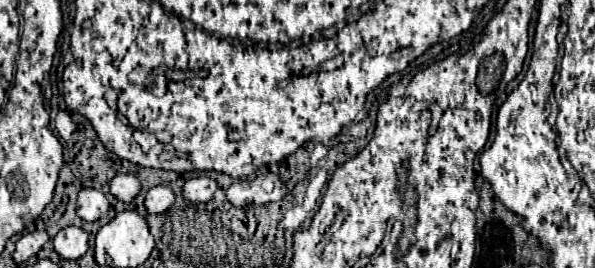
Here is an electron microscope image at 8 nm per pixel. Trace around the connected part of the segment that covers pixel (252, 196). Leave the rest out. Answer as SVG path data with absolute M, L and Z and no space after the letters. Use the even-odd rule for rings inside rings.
M266 172L248 180L234 182L228 190L226 196L236 208L246 208L246 206L266 206L270 202L282 200L284 196L290 194L288 182L282 180L278 172Z

